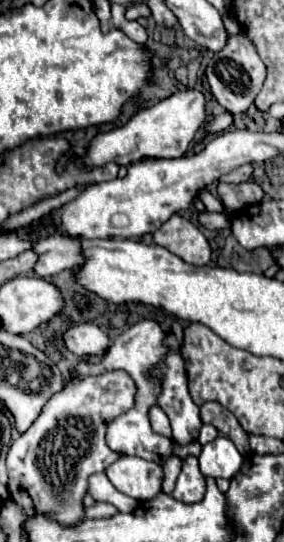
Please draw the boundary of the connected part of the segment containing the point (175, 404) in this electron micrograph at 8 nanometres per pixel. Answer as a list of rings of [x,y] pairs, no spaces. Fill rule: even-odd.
[[[175,323],[171,327],[171,333],[167,337],[167,345],[169,345],[169,353],[165,357],[165,361],[153,371],[153,375],[163,379],[163,393],[159,397],[159,407],[167,413],[169,421],[171,421],[171,429],[173,429],[173,439],[179,445],[187,445],[191,441],[197,441],[199,429],[201,429],[201,417],[199,417],[199,407],[193,403],[189,389],[187,389],[187,373],[185,373],[185,361],[181,357],[181,343],[183,343],[183,327],[179,323]]]

